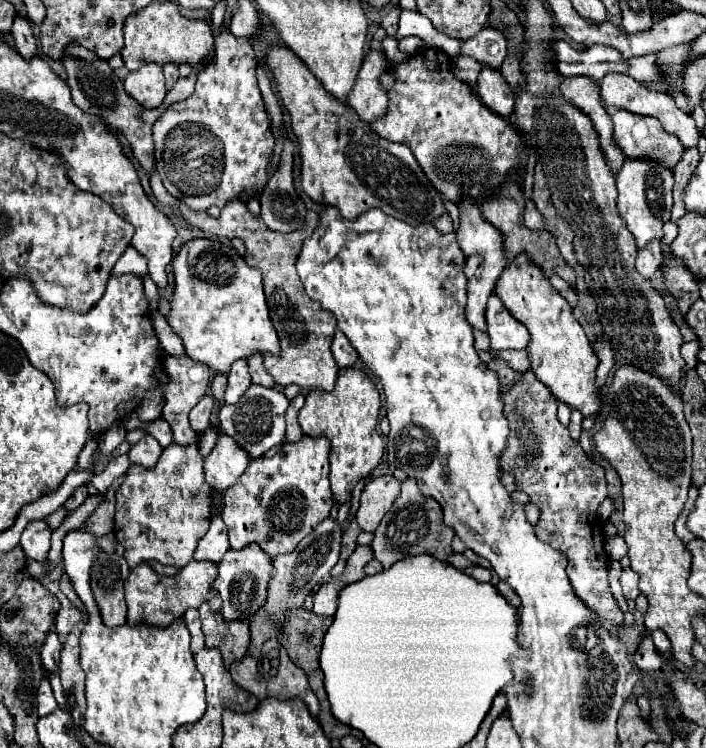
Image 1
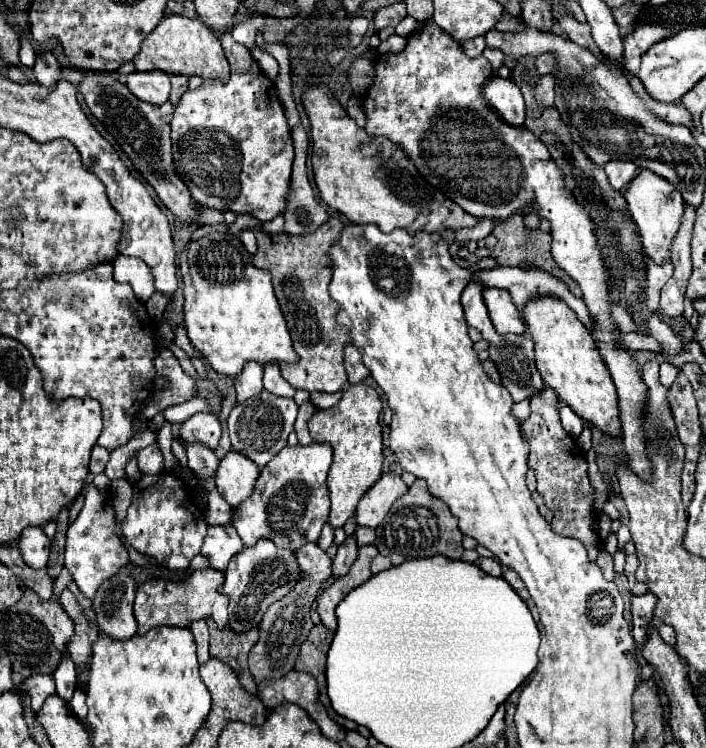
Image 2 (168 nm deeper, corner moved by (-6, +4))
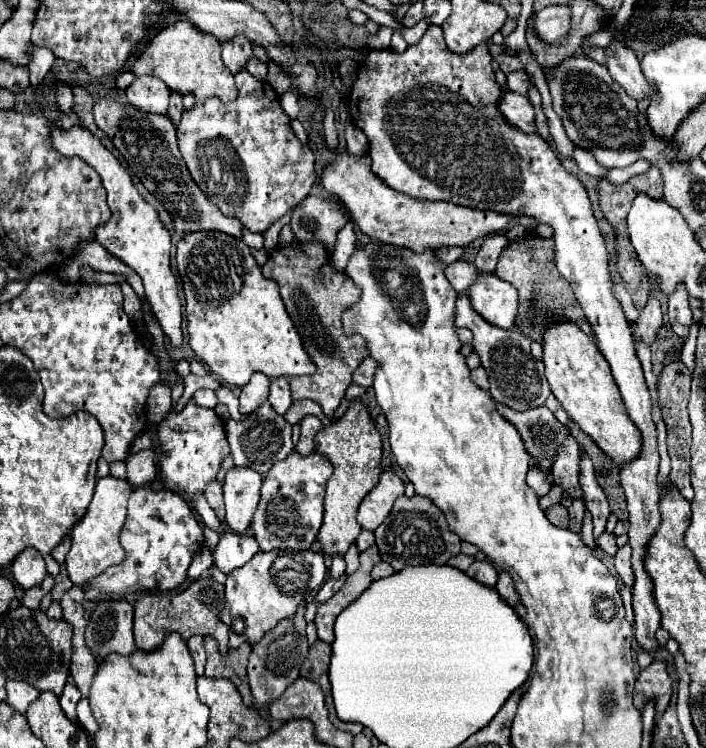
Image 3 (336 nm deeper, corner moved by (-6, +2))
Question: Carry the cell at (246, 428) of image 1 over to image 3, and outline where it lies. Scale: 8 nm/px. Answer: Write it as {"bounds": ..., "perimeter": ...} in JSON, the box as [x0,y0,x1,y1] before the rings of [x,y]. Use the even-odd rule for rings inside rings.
{"bounds":[225,402,293,474],"perimeter":[[[269,402],[263,404],[261,408],[257,408],[253,414],[249,414],[247,420],[243,420],[243,422],[227,420],[225,430],[227,430],[227,440],[231,446],[231,456],[233,456],[235,466],[251,468],[259,474],[269,472],[275,462],[287,458],[293,450],[291,424],[287,424],[285,418],[281,414],[277,414]]]}

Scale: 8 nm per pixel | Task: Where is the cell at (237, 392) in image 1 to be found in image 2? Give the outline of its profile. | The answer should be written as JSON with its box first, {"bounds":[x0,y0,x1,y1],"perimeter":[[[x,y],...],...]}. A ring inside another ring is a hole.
{"bounds":[235,362,263,402],"perimeter":[[[247,362],[243,366],[243,372],[235,376],[235,390],[237,390],[237,400],[245,402],[251,396],[257,396],[263,390],[263,366],[259,362]]]}

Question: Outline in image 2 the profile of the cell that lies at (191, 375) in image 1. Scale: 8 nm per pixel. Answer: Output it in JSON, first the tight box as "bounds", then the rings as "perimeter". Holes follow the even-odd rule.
{"bounds":[185,442,219,476],"perimeter":[[[185,442],[185,452],[187,452],[187,460],[189,460],[189,468],[193,472],[197,472],[199,476],[213,476],[219,460],[213,454],[213,450],[207,450],[207,446],[187,446]]]}

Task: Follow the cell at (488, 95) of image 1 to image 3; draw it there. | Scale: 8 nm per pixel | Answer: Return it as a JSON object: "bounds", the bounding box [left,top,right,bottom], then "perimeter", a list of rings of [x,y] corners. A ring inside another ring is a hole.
{"bounds":[499,92,537,134],"perimeter":[[[505,92],[499,110],[503,112],[503,116],[507,118],[507,122],[515,128],[519,128],[525,134],[535,134],[537,126],[535,126],[535,112],[531,102],[527,100],[527,96],[515,94],[515,92]]]}

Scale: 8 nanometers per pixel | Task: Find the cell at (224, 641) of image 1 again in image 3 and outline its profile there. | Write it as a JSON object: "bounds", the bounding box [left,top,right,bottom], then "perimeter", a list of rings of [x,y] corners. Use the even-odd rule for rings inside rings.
{"bounds":[203,636,253,706],"perimeter":[[[207,636],[203,640],[203,644],[205,644],[205,652],[207,652],[205,676],[207,678],[227,678],[227,680],[231,680],[237,686],[237,690],[243,698],[243,704],[251,706],[253,698],[251,698],[249,684],[247,684],[247,660],[249,660],[249,654],[251,654],[251,644],[243,642],[237,650],[229,650],[229,654],[225,658],[217,652],[215,638]]]}

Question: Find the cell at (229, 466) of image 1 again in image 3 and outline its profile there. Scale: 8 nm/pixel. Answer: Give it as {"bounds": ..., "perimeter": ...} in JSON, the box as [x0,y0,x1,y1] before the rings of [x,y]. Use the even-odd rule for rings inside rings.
{"bounds":[223,468,261,534],"perimeter":[[[231,468],[225,476],[223,494],[227,506],[227,524],[233,532],[245,534],[251,526],[253,514],[259,504],[261,474],[251,468]]]}

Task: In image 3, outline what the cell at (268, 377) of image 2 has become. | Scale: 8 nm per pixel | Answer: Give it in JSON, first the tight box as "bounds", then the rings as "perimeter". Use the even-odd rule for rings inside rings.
{"bounds":[269,378,293,414],"perimeter":[[[275,378],[271,380],[271,394],[269,394],[269,402],[273,406],[275,412],[279,414],[285,414],[291,404],[293,404],[293,398],[291,398],[291,392],[289,392],[289,378]]]}

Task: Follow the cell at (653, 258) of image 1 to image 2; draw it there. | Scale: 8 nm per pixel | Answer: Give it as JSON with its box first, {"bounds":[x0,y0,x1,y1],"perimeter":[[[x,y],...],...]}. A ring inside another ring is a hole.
{"bounds":[647,258,673,312],"perimeter":[[[647,258],[647,308],[651,312],[659,308],[659,292],[663,284],[671,278],[671,274],[673,274],[671,262],[663,262],[657,266],[655,262],[649,262]]]}

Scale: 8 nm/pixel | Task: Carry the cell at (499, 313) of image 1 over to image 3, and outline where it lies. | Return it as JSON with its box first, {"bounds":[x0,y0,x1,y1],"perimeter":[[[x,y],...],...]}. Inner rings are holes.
{"bounds":[469,272,517,328],"perimeter":[[[481,272],[469,286],[469,298],[477,314],[499,328],[513,328],[517,316],[517,292],[493,272]]]}

